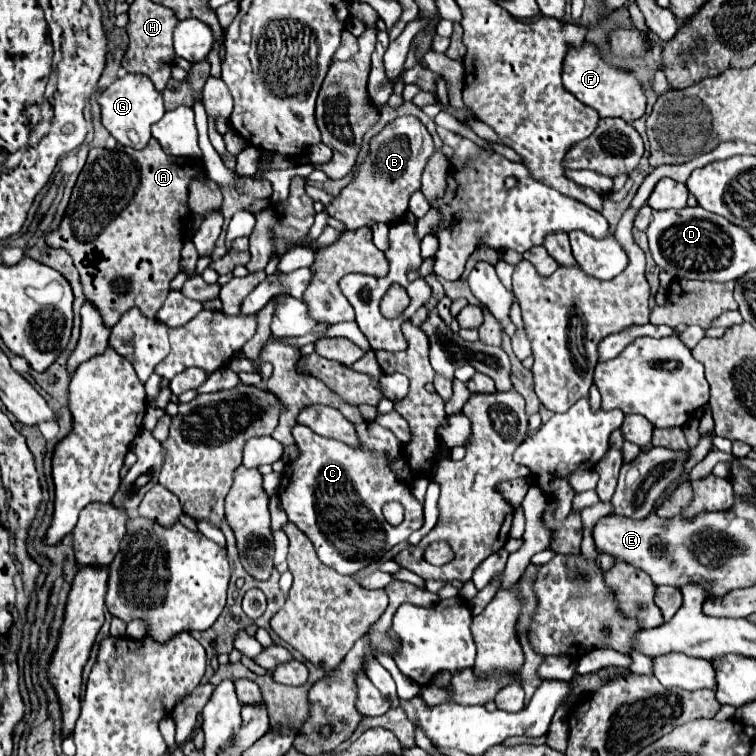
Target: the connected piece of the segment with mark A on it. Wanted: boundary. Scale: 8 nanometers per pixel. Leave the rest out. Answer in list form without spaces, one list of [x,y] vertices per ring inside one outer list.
[[[153,138],[145,150],[125,146],[117,146],[115,150],[89,150],[87,164],[77,178],[59,232],[51,232],[47,236],[47,244],[53,248],[65,248],[73,256],[81,274],[85,296],[99,308],[107,326],[117,324],[119,318],[133,306],[137,306],[147,318],[161,310],[161,304],[169,294],[169,284],[179,272],[183,238],[193,216],[187,206],[189,184],[203,176],[205,168],[201,160],[169,156]]]

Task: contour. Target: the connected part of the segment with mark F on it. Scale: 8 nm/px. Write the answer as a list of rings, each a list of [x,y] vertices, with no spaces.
[[[587,42],[581,48],[571,48],[569,50],[569,54],[563,62],[563,86],[577,100],[595,108],[601,118],[611,116],[611,118],[623,118],[625,122],[633,122],[633,120],[641,118],[643,112],[645,112],[647,98],[645,98],[641,86],[637,84],[637,80],[627,72],[621,72],[617,68],[607,66],[599,58],[597,48],[587,44]]]

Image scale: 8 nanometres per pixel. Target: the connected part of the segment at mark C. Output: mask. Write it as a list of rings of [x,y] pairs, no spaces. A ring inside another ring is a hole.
[[[363,422],[355,428],[359,434],[361,448],[351,448],[343,442],[323,438],[323,436],[315,434],[313,430],[309,430],[307,426],[297,424],[293,428],[293,438],[299,446],[299,458],[285,466],[279,486],[279,500],[287,512],[287,518],[293,524],[297,524],[299,530],[303,530],[307,534],[307,538],[313,542],[315,550],[317,550],[319,560],[345,576],[353,576],[359,570],[367,568],[367,564],[379,560],[387,550],[391,550],[399,542],[405,542],[411,536],[411,532],[415,532],[423,526],[423,506],[415,500],[409,486],[399,482],[393,476],[393,472],[389,470],[389,466],[383,460],[385,452],[391,456],[401,454],[401,446],[403,446],[401,440],[397,440],[393,436],[393,432],[387,432],[387,428],[383,428],[375,422],[369,422],[369,424]],[[393,500],[401,502],[401,506],[405,508],[405,518],[399,526],[389,524],[383,516],[383,506]]]

